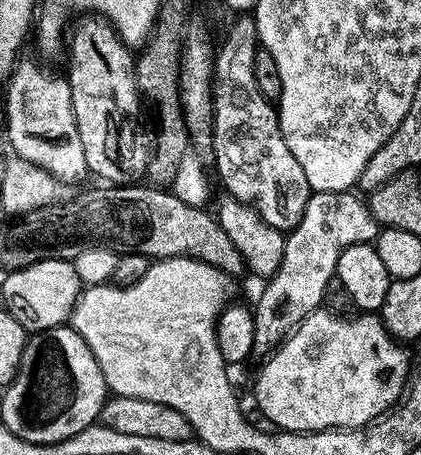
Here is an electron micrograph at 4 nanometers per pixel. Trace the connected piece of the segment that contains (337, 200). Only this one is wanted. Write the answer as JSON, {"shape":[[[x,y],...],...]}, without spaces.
{"shape":[[[316,191],[303,207],[303,215],[285,235],[285,253],[281,257],[281,265],[277,273],[262,284],[263,292],[259,300],[253,303],[255,313],[255,332],[253,333],[253,352],[256,356],[267,357],[271,352],[307,319],[324,306],[323,298],[327,295],[327,286],[335,279],[337,261],[345,249],[354,243],[371,243],[379,236],[381,224],[373,217],[370,206],[363,203],[350,191]]]}

